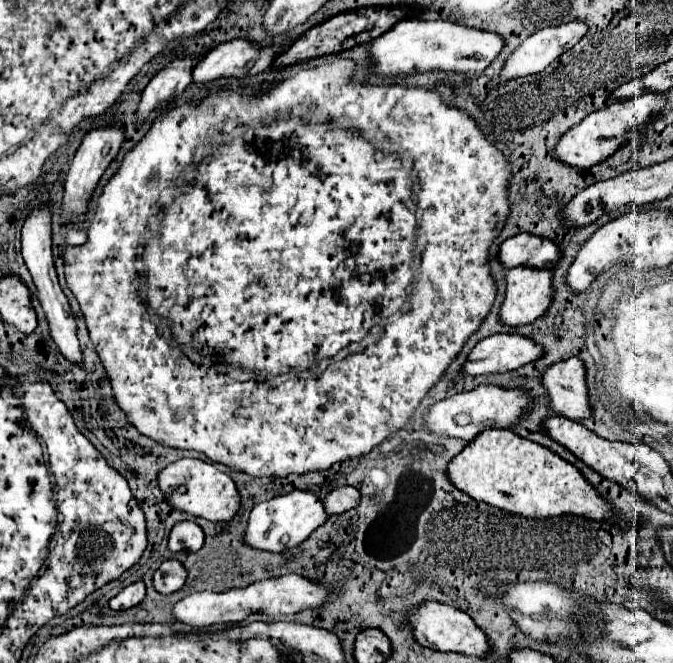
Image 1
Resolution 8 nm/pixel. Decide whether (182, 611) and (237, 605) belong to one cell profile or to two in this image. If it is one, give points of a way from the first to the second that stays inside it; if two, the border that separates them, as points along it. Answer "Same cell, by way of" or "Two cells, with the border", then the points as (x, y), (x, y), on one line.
Same cell, by way of (222, 607)

